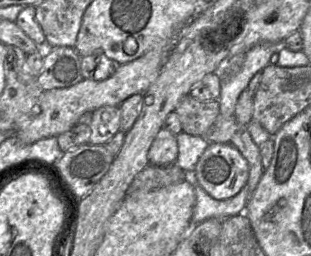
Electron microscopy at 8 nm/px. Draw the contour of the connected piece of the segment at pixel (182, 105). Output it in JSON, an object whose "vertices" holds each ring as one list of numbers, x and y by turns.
{"vertices":[[188,94,182,98,174,112,180,119,182,131,203,137,219,116,220,104,218,100,199,101]]}

